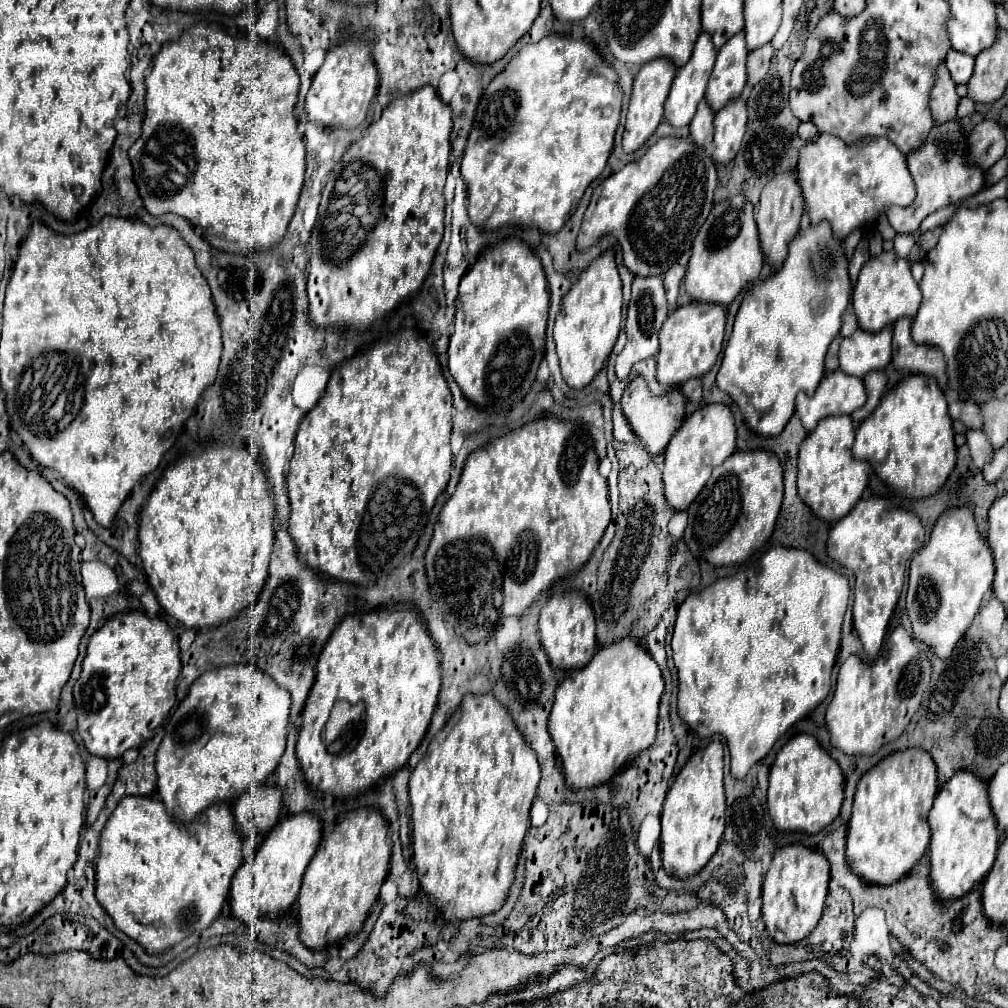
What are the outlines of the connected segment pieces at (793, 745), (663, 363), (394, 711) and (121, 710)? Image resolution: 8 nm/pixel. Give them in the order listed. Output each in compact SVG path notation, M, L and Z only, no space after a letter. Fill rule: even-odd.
M798 734L790 738L770 770L768 786L768 812L774 826L782 832L808 832L816 834L826 828L842 806L844 776L838 762L820 746L812 734Z
M690 302L668 314L660 328L660 352L658 352L658 382L664 386L680 386L688 378L704 376L722 352L726 312L720 304Z
M392 604L384 608L376 608L366 614L352 614L346 616L330 634L318 664L316 664L316 680L308 694L304 712L302 712L302 728L296 742L296 756L304 778L310 786L322 790L324 794L332 794L338 798L364 792L372 784L382 778L388 778L404 766L410 754L420 744L426 728L430 724L436 700L440 692L440 660L432 636L428 632L422 614L408 604ZM336 700L362 700L366 704L366 718L364 718L364 736L360 738L358 746L346 754L328 754L320 732L330 716L332 704Z
M130 610L130 612L120 612L116 616L112 616L100 630L96 630L96 634L92 634L88 648L86 648L86 658L82 662L82 674L78 678L78 682L74 684L74 702L76 702L76 710L78 710L78 734L84 740L84 746L90 754L94 756L102 756L102 758L120 758L126 750L130 748L138 748L144 740L152 738L154 728L162 724L162 720L170 714L172 706L176 704L176 680L180 676L180 648L178 648L178 638L174 634L174 630L168 626L166 620L162 618L150 618L146 612L142 610Z

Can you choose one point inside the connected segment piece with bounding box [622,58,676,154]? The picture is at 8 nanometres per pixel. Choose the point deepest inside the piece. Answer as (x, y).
(651, 86)

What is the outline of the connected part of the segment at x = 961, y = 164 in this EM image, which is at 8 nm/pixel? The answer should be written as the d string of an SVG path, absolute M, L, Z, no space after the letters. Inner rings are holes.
M958 118L934 124L928 136L922 140L922 144L906 156L906 164L916 186L916 200L908 208L886 210L890 226L900 234L912 234L918 230L922 220L932 212L942 210L950 204L956 204L984 190L986 188L984 170L978 164L970 164L966 158L968 158L968 136L962 130Z

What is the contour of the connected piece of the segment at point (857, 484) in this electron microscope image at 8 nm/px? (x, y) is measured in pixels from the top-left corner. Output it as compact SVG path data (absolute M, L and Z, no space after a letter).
M840 414L832 418L824 418L818 422L816 430L806 436L798 452L798 496L812 508L812 512L826 520L838 522L852 510L852 506L860 500L868 476L870 464L864 460L856 460L852 456L854 444L854 424L850 416Z

